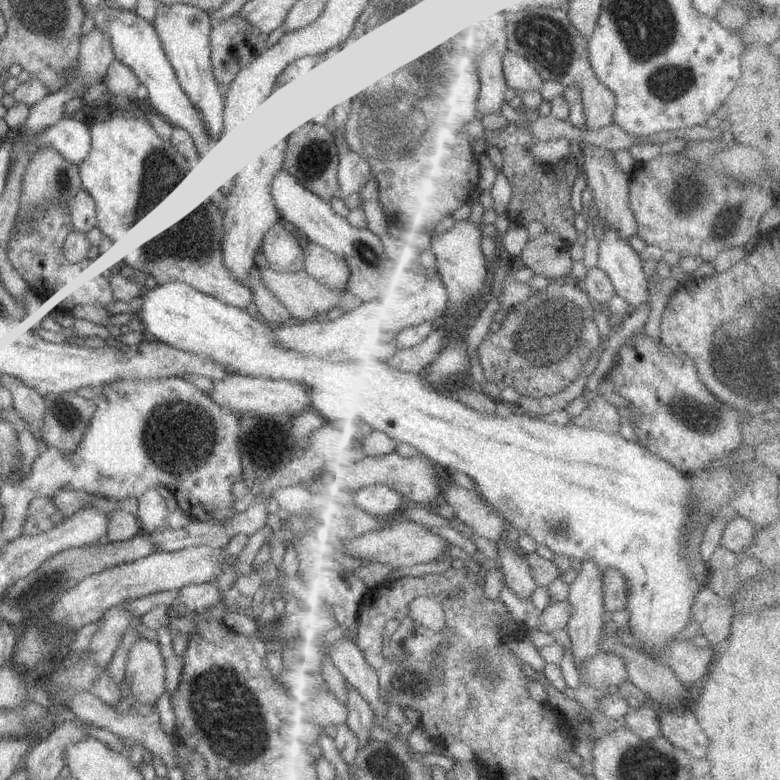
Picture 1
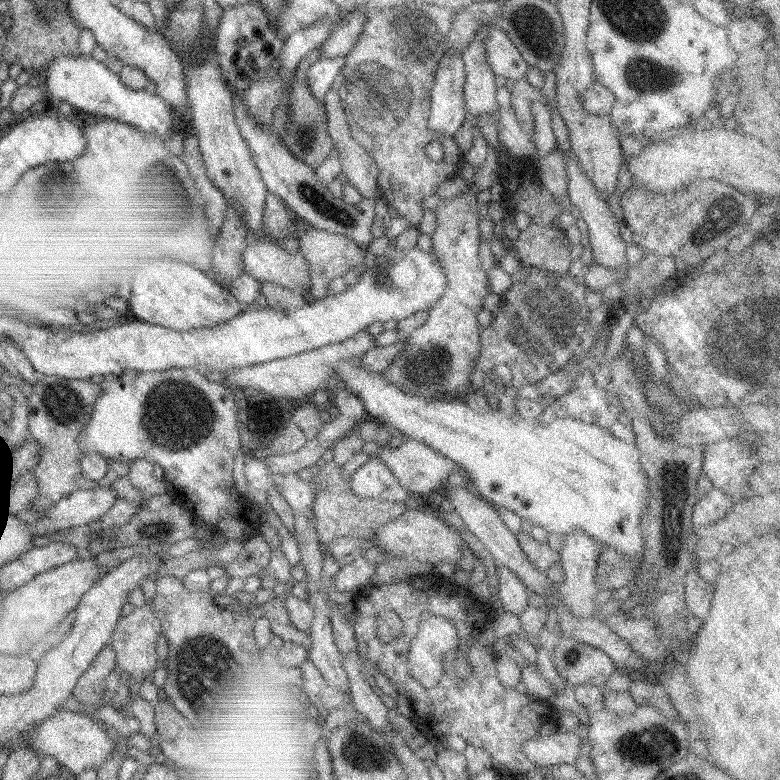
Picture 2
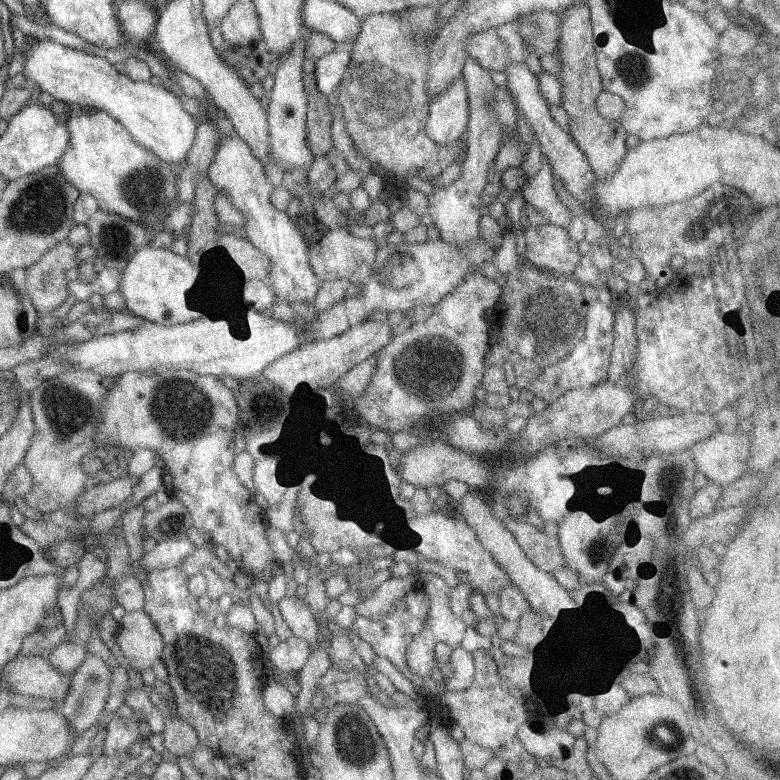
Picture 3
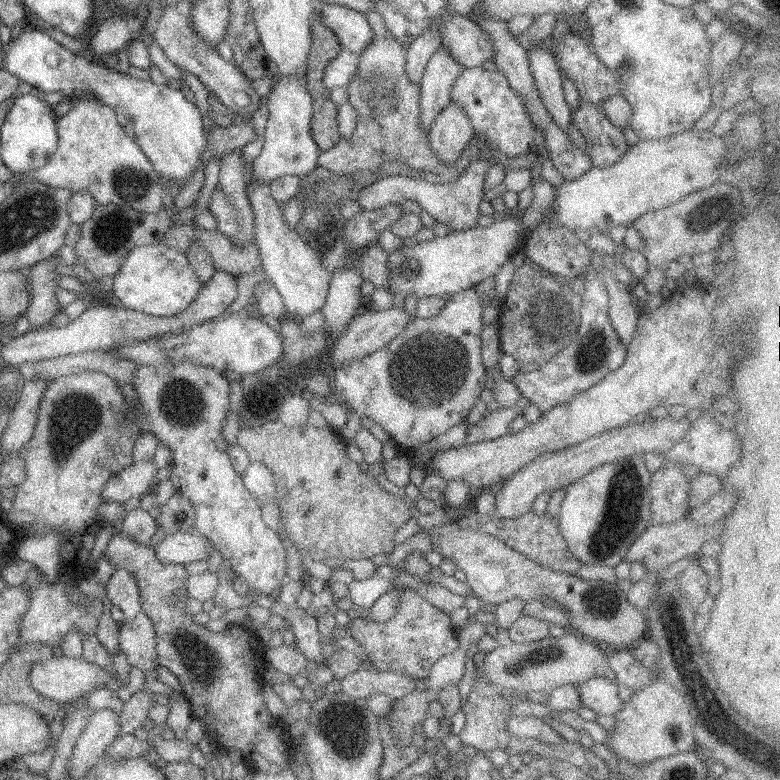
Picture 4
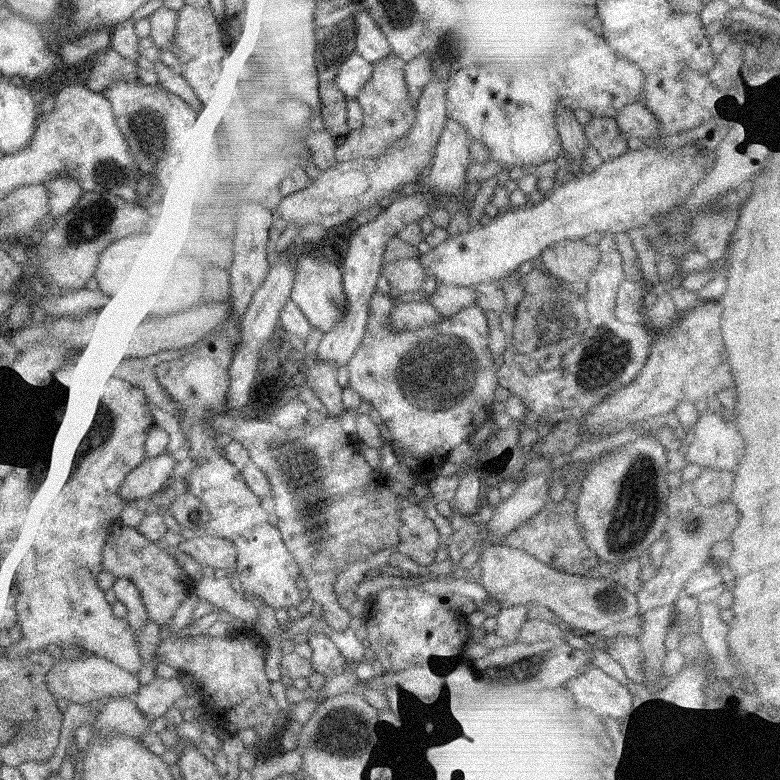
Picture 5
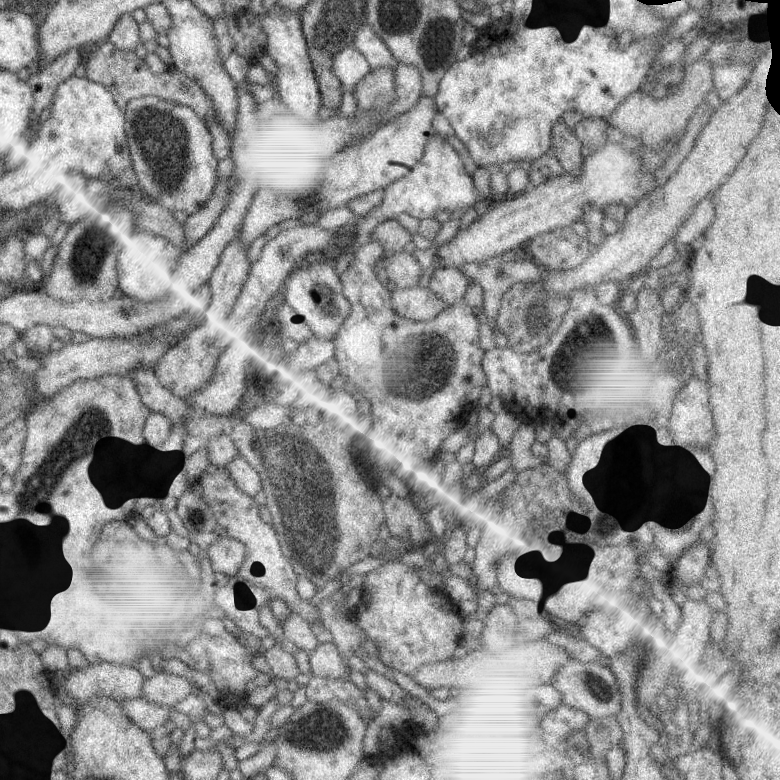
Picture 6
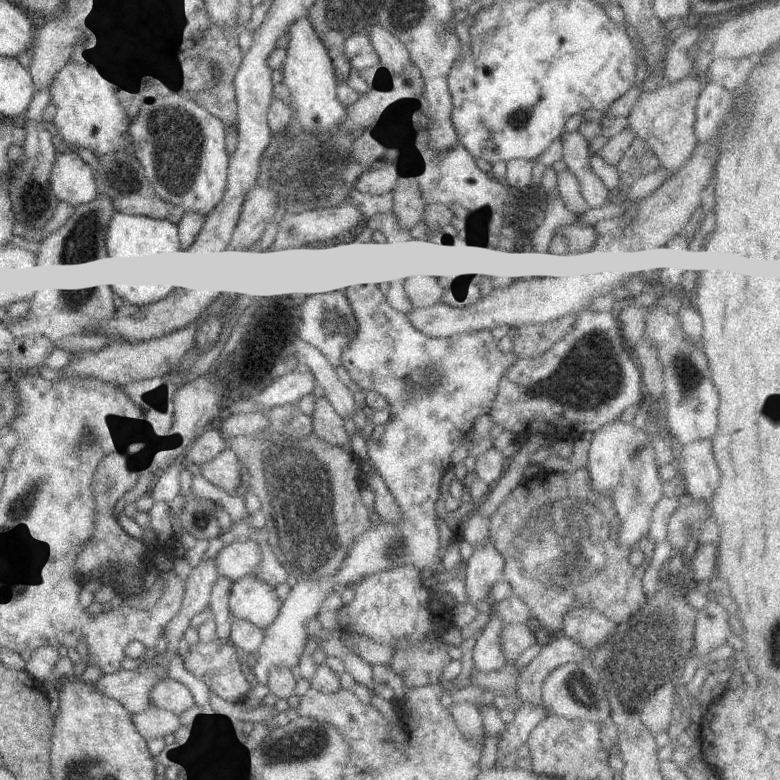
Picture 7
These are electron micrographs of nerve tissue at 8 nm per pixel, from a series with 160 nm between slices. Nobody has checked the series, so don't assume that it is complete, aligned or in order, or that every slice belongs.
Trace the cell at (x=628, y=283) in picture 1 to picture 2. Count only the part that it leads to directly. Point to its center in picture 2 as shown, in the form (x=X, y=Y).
(x=608, y=250)

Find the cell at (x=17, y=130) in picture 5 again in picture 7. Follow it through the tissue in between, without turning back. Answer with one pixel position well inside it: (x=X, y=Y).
(x=5, y=86)

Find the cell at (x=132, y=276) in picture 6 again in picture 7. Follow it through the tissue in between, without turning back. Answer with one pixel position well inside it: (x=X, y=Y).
(x=139, y=247)

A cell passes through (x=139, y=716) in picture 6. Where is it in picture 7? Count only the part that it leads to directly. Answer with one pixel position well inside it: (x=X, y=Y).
(x=152, y=723)

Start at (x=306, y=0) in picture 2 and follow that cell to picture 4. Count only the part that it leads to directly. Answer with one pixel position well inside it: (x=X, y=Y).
(x=352, y=29)

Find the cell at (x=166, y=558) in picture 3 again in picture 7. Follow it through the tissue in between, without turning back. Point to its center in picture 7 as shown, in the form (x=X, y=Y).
(x=236, y=560)

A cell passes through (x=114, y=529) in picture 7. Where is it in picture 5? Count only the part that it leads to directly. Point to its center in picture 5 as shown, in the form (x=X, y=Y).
(x=163, y=583)

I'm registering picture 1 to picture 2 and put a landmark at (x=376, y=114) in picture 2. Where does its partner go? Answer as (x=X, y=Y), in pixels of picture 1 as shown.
(x=385, y=138)

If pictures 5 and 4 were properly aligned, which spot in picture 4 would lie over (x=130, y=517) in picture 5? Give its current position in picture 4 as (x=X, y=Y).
(x=124, y=515)

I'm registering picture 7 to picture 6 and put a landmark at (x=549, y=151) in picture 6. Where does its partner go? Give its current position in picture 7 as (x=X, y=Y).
(x=554, y=145)

